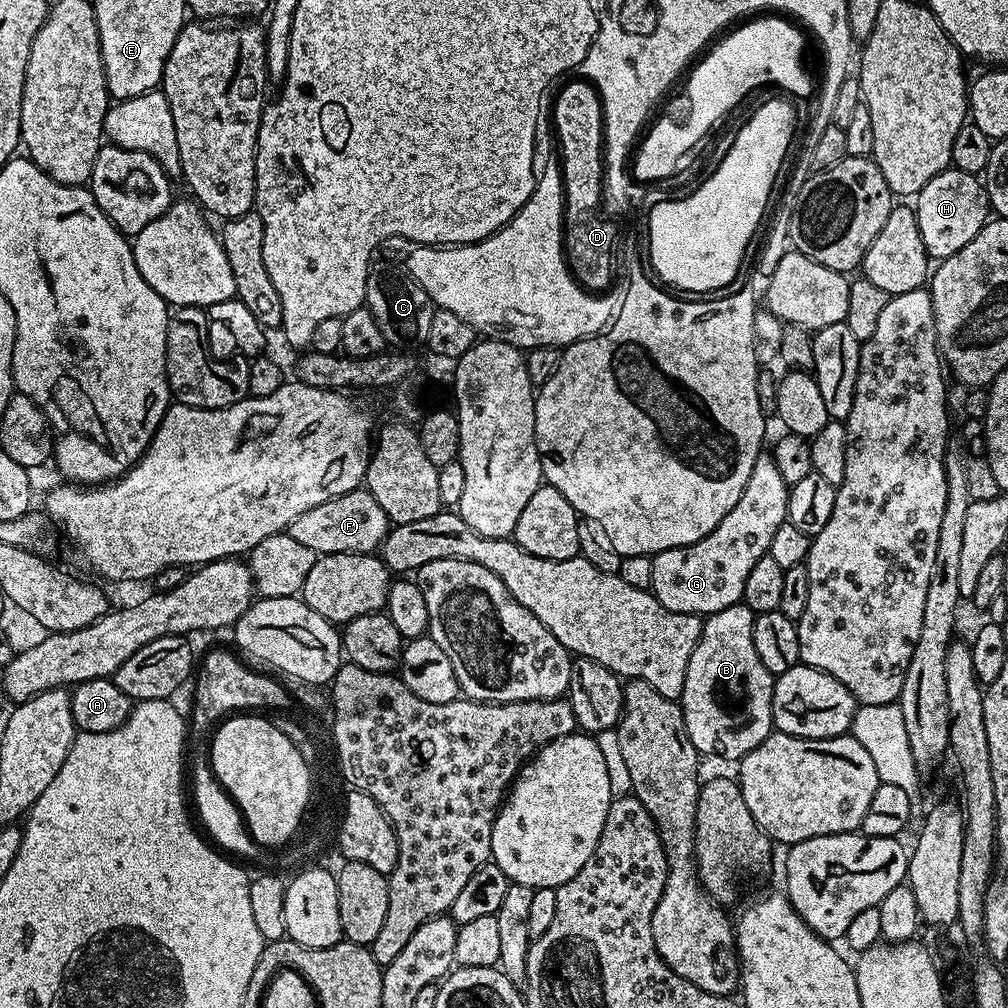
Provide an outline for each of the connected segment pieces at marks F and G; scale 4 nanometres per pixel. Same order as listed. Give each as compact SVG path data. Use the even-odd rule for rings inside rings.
M357 490L322 502L322 506L306 510L306 514L298 514L298 518L294 518L292 525L286 529L286 535L294 538L294 542L302 542L302 546L310 546L310 550L319 555L329 556L339 552L375 553L383 545L389 531L390 521L386 510L378 506L374 494Z
M761 454L754 462L754 470L750 470L742 498L738 498L734 510L718 522L712 533L698 542L662 550L652 557L652 595L666 606L666 610L690 612L701 618L741 603L751 568L757 564L758 558L769 555L774 534L788 519L789 491L790 486L778 470L775 455Z

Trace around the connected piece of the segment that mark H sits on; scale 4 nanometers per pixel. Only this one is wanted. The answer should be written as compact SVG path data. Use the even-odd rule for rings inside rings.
M951 166L934 174L934 178L922 186L920 193L914 197L914 207L922 242L929 257L936 262L958 254L958 250L977 236L990 219L988 196L984 193L981 177Z

